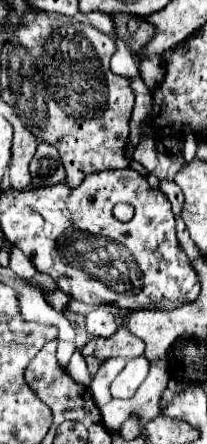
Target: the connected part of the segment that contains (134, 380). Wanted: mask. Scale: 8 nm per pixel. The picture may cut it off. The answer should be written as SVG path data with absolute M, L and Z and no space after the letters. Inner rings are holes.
M137 356L127 362L127 366L121 370L117 380L111 384L113 398L129 398L139 388L139 384L147 378L147 360L143 356Z

